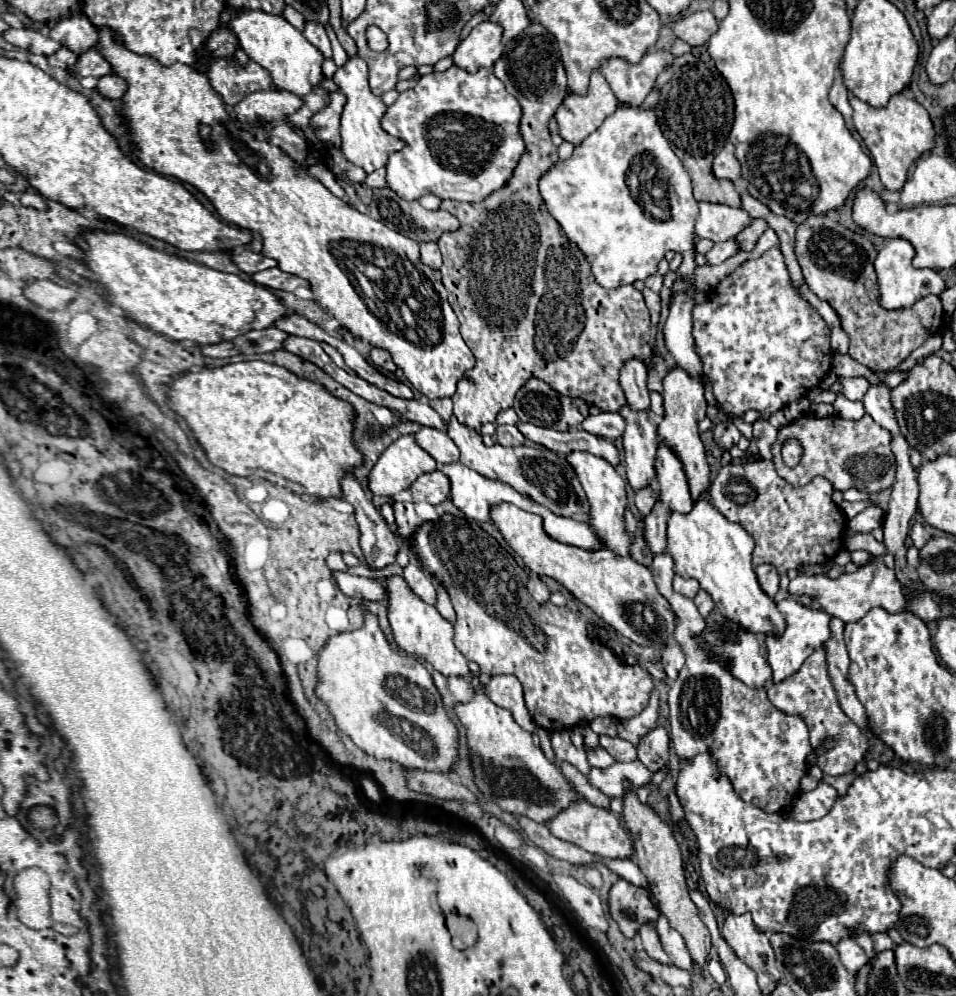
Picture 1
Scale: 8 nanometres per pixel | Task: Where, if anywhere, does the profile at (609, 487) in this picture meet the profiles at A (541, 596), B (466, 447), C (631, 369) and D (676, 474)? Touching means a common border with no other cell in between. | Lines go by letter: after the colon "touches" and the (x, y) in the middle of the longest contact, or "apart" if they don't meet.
A: apart
B: touches (581, 486)
C: apart
D: apart

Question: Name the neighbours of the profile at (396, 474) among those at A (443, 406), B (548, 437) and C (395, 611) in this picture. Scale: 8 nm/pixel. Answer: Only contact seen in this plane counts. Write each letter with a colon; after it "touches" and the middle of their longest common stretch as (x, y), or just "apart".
A: apart
B: apart
C: apart

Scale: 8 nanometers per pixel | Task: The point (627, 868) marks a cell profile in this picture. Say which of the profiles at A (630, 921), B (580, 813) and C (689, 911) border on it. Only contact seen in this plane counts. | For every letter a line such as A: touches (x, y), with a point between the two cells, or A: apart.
A: touches (633, 884)
B: touches (615, 858)
C: touches (641, 872)

